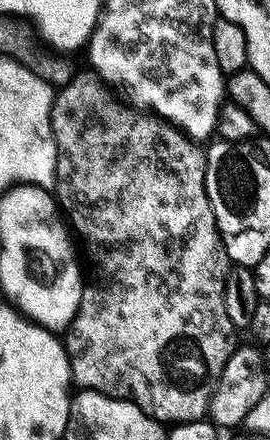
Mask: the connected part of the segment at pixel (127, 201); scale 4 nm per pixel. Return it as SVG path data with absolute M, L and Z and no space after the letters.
M94 71L86 72L76 72L71 82L54 94L51 102L51 133L55 137L55 149L59 152L55 160L53 193L70 228L77 234L80 242L83 240L87 244L87 257L91 260L92 269L91 277L89 273L89 291L84 292L83 298L79 300L79 310L75 312L75 317L65 333L71 379L76 386L79 385L80 390L92 389L104 393L106 397L121 397L124 401L134 401L160 423L197 421L208 412L211 392L214 391L231 354L237 348L237 330L229 319L229 311L225 311L225 283L229 268L227 252L223 250L223 240L219 237L209 195L205 191L207 155L178 125L154 112L138 113L137 110L122 105L111 94L112 86L103 77Z

